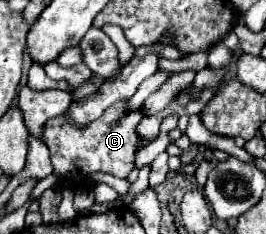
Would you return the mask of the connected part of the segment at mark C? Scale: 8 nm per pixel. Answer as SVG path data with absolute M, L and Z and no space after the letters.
M128 99L114 103L104 111L102 117L88 125L72 123L68 113L48 119L42 127L42 139L50 149L54 175L58 175L58 185L66 185L68 179L80 181L78 185L82 185L82 181L94 173L110 173L114 177L126 179L134 169L136 145L140 143L136 125L142 119L144 119L142 109L136 111L128 109Z

